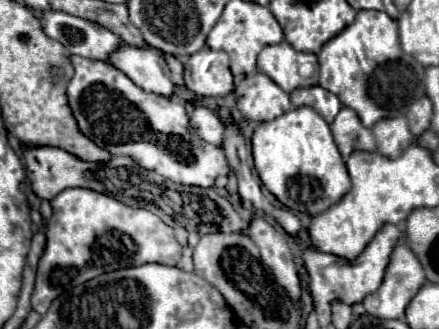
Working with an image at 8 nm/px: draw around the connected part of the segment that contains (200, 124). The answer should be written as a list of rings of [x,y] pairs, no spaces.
[[[196,106],[192,116],[190,116],[190,126],[196,130],[196,134],[210,144],[220,146],[222,144],[222,134],[224,134],[224,124],[220,122],[220,118],[202,106]]]

